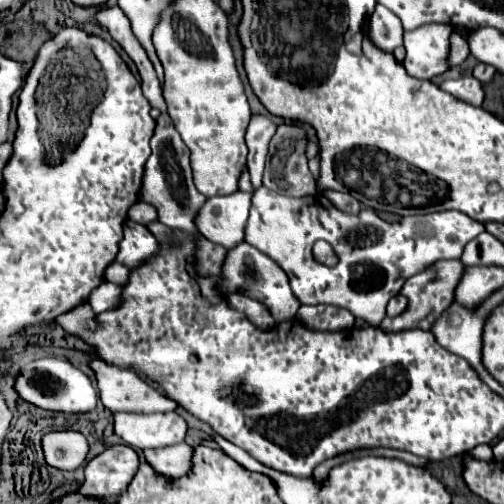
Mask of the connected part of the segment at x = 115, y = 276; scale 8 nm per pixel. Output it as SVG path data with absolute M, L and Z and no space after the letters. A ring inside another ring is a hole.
M112 262L108 266L108 270L106 270L106 280L108 282L114 282L114 284L124 286L128 282L128 278L130 278L130 270L126 266L122 266L120 262Z

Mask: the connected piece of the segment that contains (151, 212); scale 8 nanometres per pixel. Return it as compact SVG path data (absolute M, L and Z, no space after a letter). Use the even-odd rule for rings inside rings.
M138 200L130 206L128 218L134 220L134 222L140 222L140 224L150 224L150 222L158 220L158 214L156 214L156 208L152 204L146 204L146 202Z

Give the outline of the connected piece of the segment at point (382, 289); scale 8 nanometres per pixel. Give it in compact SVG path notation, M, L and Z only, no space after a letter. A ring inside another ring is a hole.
M260 186L252 196L252 208L250 218L246 222L244 240L252 246L256 246L260 252L270 256L278 266L288 274L290 286L294 296L302 304L332 304L350 310L356 318L362 318L370 322L372 326L378 326L386 316L386 304L390 298L394 298L402 284L418 274L420 270L426 270L432 266L432 262L444 260L444 258L460 258L464 244L476 238L480 232L484 232L484 224L478 220L472 220L470 216L456 212L456 210L444 210L444 212L432 212L424 216L404 216L398 222L386 222L382 220L374 210L360 210L356 216L350 216L346 212L340 212L332 206L332 202L318 194L318 196L304 196L304 198L292 198L284 194L276 194L264 186ZM316 240L326 240L334 252L338 254L340 262L332 268L320 264L312 256L312 246Z

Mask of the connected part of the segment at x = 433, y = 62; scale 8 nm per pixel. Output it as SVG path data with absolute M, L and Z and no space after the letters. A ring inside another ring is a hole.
M424 24L416 30L404 32L404 68L410 76L420 80L432 80L434 76L440 76L450 68L448 38L452 30L452 26L444 24Z

